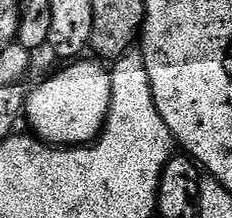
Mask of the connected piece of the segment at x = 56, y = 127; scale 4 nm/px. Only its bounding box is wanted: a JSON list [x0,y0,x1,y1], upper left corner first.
[25,60,112,148]

